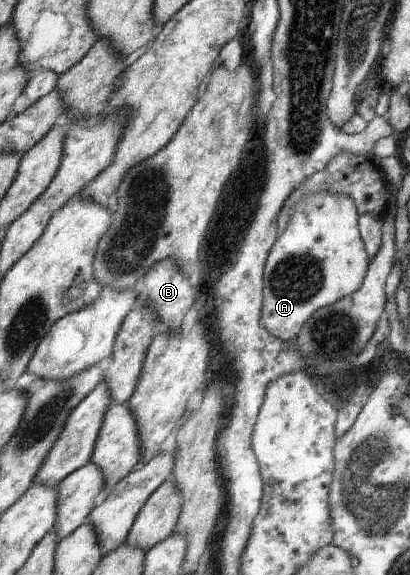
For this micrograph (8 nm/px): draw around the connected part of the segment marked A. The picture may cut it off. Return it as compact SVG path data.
M328 187L318 193L304 195L296 205L292 205L288 227L274 242L264 265L262 317L260 317L262 327L282 341L294 341L301 327L318 309L333 305L362 287L369 261L359 233L359 215L354 201L348 195L336 193Z

